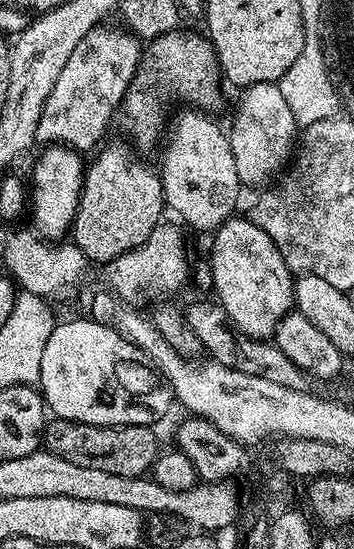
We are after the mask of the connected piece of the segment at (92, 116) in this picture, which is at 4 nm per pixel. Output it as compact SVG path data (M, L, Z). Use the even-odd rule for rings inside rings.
M98 24L83 40L79 40L71 60L67 60L43 112L39 116L37 142L60 144L78 152L86 152L105 134L109 121L114 121L121 101L129 91L129 85L141 65L143 46L137 35L129 33L120 25Z

